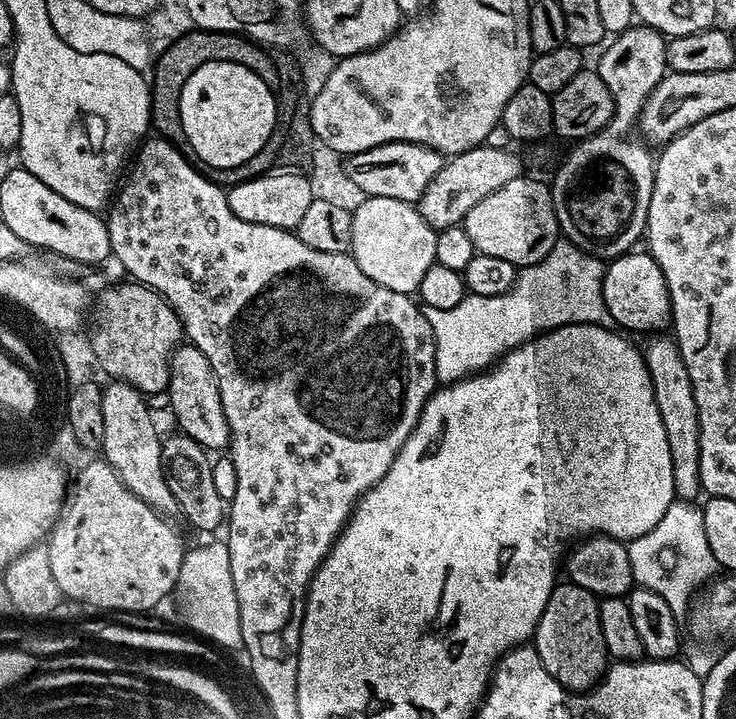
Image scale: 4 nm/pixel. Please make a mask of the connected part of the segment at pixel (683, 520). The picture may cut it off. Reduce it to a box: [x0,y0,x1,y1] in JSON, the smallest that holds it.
[626,498,718,614]

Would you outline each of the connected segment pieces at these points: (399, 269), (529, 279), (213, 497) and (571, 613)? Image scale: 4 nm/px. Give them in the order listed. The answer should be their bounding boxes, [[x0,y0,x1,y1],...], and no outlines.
[[350,196,437,293],[424,238,612,385],[160,430,226,532],[534,582,610,694]]

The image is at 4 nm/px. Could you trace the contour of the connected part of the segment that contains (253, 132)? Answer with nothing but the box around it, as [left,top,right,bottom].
[180,62,278,170]

